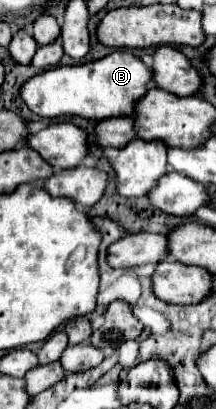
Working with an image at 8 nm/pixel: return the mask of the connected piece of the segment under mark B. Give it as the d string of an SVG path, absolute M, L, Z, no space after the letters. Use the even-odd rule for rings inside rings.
M116 51L104 59L48 69L22 85L24 103L40 117L56 119L60 115L78 115L84 119L112 119L112 117L132 117L134 107L142 95L146 95L148 85L154 79L154 71L146 67L130 51Z

